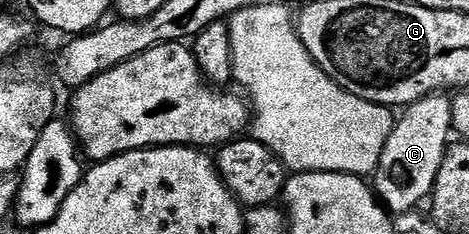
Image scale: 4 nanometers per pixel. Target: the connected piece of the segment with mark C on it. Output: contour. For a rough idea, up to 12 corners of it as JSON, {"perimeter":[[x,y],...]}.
{"perimeter":[[451,99],[402,108],[373,190],[403,215],[435,190]]}

